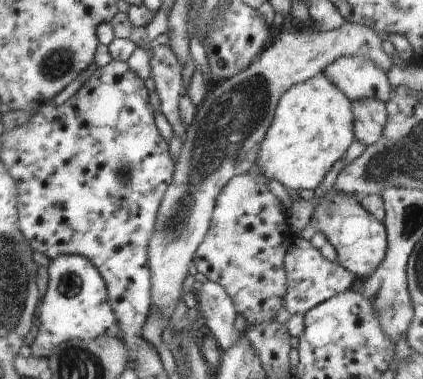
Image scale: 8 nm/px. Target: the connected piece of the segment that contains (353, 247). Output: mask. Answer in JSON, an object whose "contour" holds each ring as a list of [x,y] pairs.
{"contour":[[[334,187],[323,192],[315,205],[311,222],[335,248],[337,261],[355,278],[372,274],[383,261],[387,247],[383,222],[377,221],[351,194]]]}

